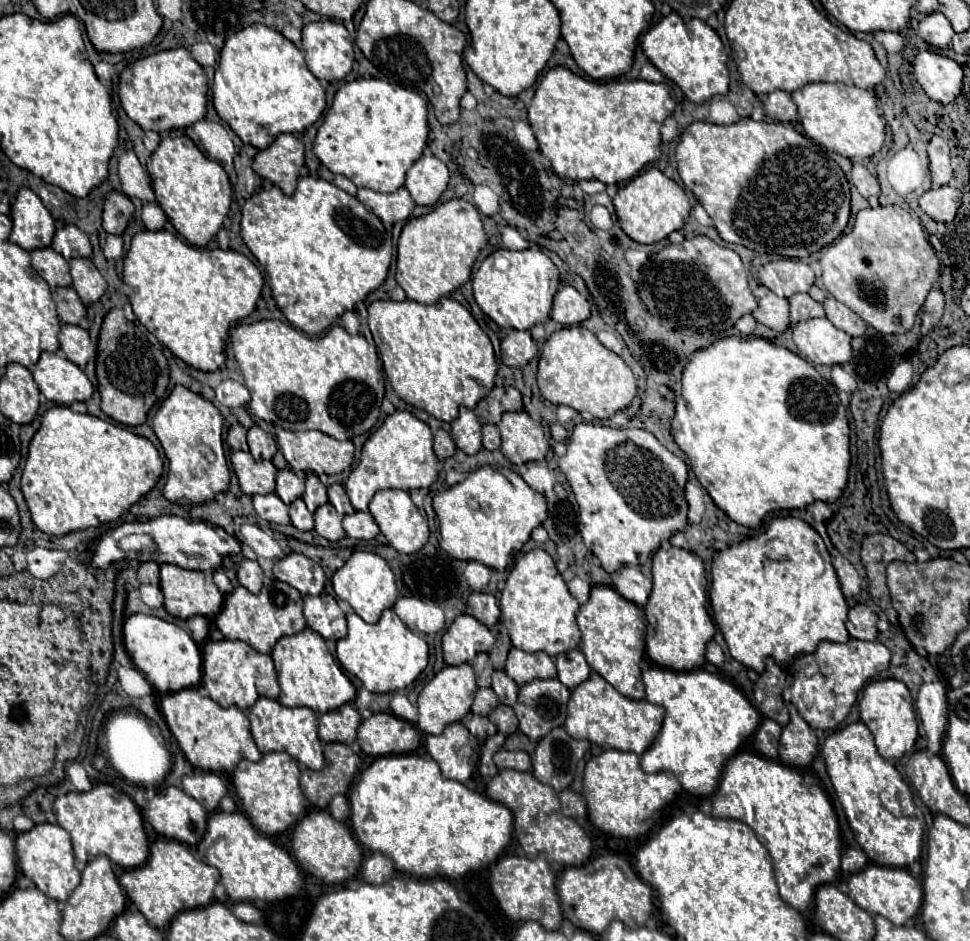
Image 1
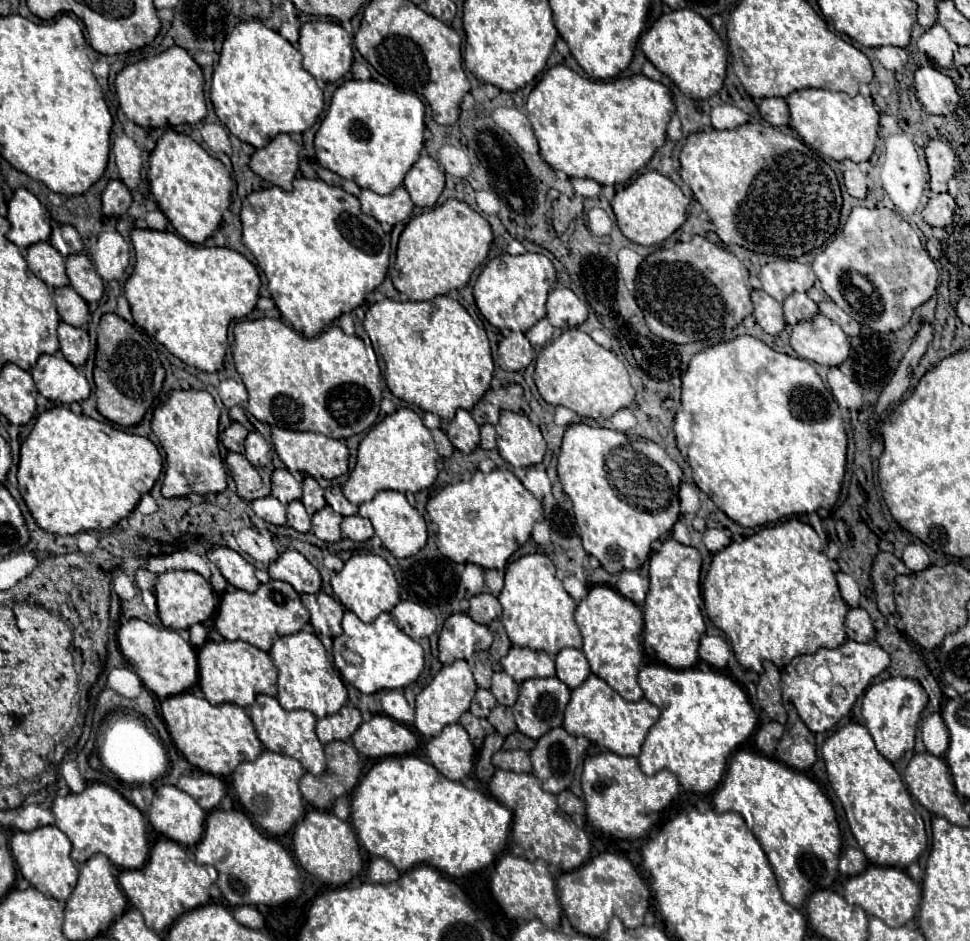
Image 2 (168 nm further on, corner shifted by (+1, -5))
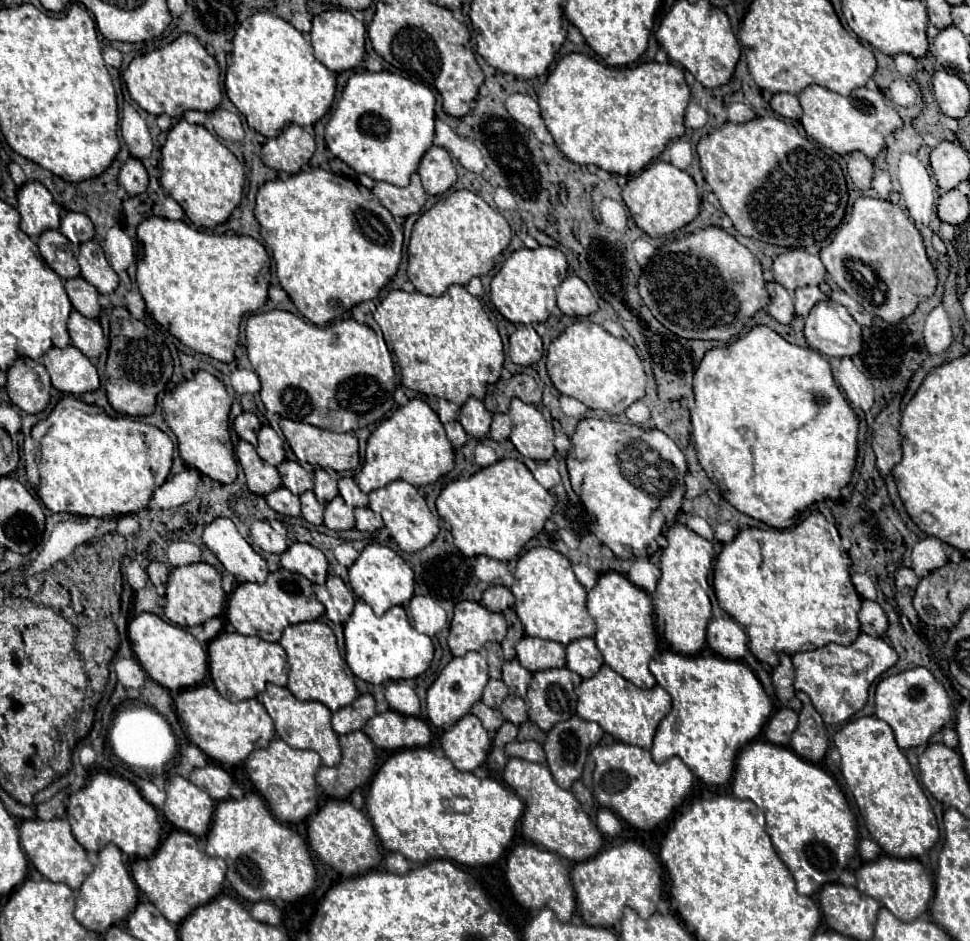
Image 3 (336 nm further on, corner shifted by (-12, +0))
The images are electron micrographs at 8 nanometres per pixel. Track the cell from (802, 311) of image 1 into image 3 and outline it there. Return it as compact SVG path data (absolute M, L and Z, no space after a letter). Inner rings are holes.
M802 287L802 289L796 289L794 299L796 299L796 315L806 317L818 301L826 301L828 297L818 287Z

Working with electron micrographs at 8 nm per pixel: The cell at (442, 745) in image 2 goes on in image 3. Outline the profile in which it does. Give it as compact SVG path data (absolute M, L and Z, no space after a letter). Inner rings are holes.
M464 715L442 737L442 749L446 757L460 771L474 771L480 767L492 747L492 741L474 715Z

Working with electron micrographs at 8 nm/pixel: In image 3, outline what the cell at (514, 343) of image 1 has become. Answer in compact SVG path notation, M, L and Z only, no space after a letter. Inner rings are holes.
M532 325L520 327L510 335L510 359L516 365L534 365L542 357L542 339Z

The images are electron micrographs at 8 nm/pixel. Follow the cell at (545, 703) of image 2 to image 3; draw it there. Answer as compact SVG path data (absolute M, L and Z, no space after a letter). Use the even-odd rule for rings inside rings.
M566 667L534 673L524 697L530 721L534 721L542 731L548 731L554 723L570 719L576 713L578 697L574 689L580 681L580 675Z

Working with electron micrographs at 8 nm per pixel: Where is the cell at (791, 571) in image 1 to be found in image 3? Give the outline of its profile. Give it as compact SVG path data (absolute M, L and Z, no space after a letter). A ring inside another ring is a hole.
M812 511L794 529L742 529L732 543L726 543L714 565L714 593L720 607L732 615L750 637L750 651L775 667L779 654L800 653L824 647L828 643L850 645L860 633L858 611L862 605L850 581L850 540L841 537L833 522L826 521L820 511Z

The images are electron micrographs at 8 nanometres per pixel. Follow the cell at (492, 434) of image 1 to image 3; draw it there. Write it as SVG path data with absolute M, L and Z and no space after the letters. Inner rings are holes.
M494 413L492 427L490 427L490 437L494 441L506 441L512 433L512 421L506 413Z

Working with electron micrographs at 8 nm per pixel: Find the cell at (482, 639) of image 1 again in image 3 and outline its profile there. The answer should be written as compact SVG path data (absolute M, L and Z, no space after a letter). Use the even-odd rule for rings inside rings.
M460 601L454 607L448 645L452 655L462 657L468 651L480 651L488 641L502 641L506 629L502 613L486 611L476 601Z

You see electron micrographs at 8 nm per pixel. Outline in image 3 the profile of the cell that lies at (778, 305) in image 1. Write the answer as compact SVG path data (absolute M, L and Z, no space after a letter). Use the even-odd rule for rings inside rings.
M766 283L766 291L770 295L770 305L766 307L766 311L778 321L788 325L794 319L794 303L792 297L788 295L788 291L778 285L778 283Z

